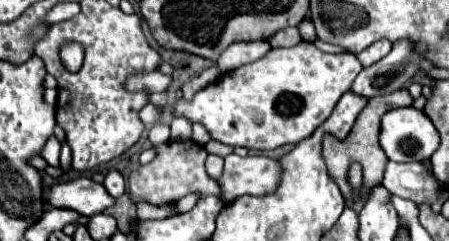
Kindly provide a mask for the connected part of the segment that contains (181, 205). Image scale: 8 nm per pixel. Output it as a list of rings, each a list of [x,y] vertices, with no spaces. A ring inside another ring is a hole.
[[[189,194],[176,203],[175,211],[179,213],[189,212],[198,202],[199,196],[197,194]]]

